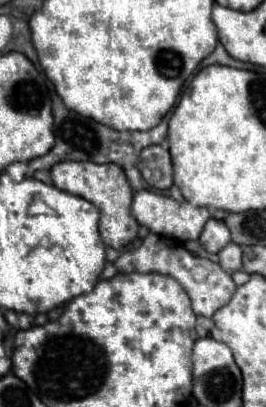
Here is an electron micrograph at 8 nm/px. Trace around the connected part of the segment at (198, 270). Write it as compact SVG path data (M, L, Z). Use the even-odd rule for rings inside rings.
M149 233L141 247L137 247L135 251L127 251L121 253L119 259L115 261L115 267L119 273L163 273L163 275L171 275L173 279L177 279L181 283L181 287L187 291L191 303L193 303L193 311L195 315L203 315L203 317L213 317L213 313L227 305L231 295L235 293L237 285L233 283L231 275L227 271L223 271L217 263L197 257L193 253L189 253L183 243L175 241L175 239L167 239L167 237L159 237L155 233Z

